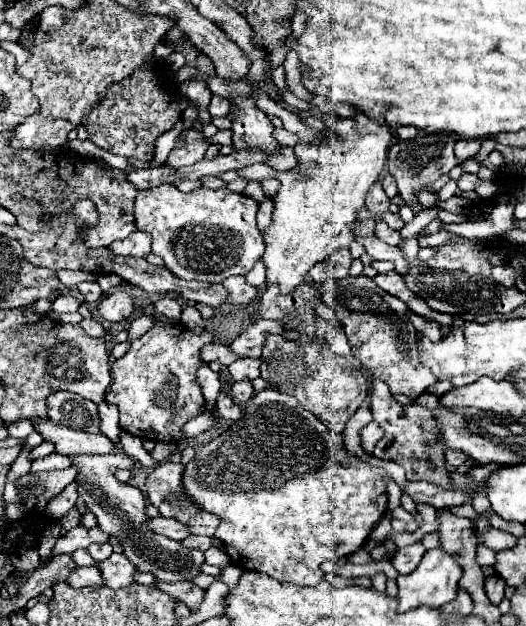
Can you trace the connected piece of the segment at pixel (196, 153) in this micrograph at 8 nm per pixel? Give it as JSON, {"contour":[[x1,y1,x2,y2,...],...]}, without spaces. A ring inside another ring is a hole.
{"contour":[[186,131,186,137,184,137,184,143,180,147,176,147,174,151,170,151,168,155,168,165,172,167,184,167,184,165,192,165,200,159,204,159,204,153,206,153,206,147,208,143,204,141,204,133,202,131]]}

